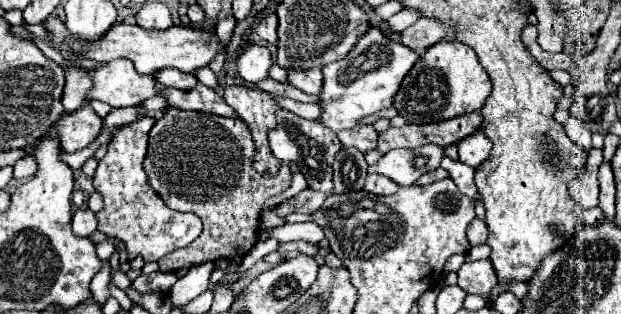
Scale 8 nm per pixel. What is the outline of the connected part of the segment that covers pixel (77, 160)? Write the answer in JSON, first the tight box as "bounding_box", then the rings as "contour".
{"bounding_box":[64,143,98,169],"contour":[[[94,143],[88,147],[88,149],[84,149],[84,151],[78,151],[78,153],[64,153],[64,161],[66,163],[70,163],[70,167],[72,169],[80,169],[84,163],[86,163],[86,159],[90,159],[92,155],[94,155],[94,151],[96,151],[98,147],[94,147]]]}

